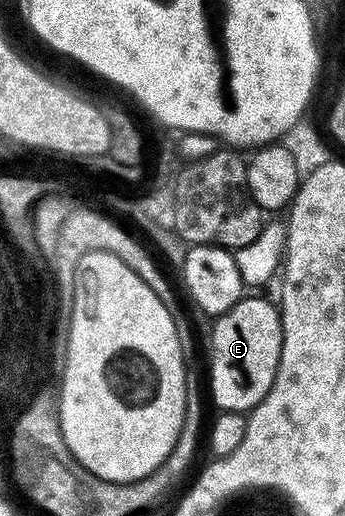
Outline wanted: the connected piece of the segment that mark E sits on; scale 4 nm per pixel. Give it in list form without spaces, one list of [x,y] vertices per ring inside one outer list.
[[[249,297],[240,298],[239,301],[224,315],[215,320],[212,327],[212,391],[210,387],[210,399],[217,403],[221,412],[243,412],[248,413],[252,408],[259,405],[263,398],[270,393],[271,386],[274,385],[275,375],[278,373],[279,359],[282,357],[283,345],[283,325],[280,320],[280,308],[275,302],[268,299],[249,299]]]

